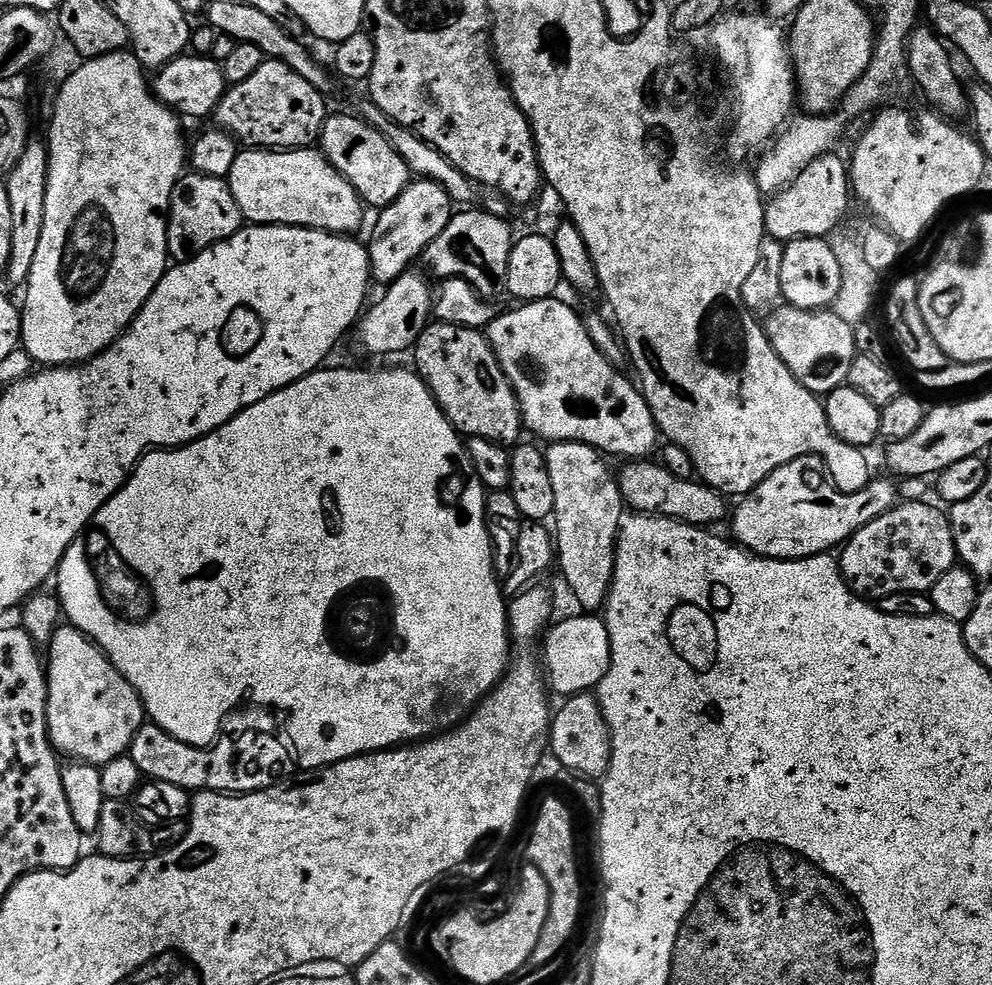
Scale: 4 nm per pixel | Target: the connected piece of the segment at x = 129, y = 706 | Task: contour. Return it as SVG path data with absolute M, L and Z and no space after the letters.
M67 622L61 623L60 627L52 635L52 640L46 646L46 675L48 677L48 701L46 702L48 741L50 741L52 747L56 749L61 757L68 756L64 758L72 762L103 766L114 762L114 758L129 755L132 743L134 742L134 734L138 734L138 730L146 723L144 703L142 702L142 698L138 698L134 686L130 686L130 682L126 682L126 678L122 678L122 674L118 674L118 670L114 670L114 662L110 662L110 658L106 658L104 651L86 633L80 632L73 624Z

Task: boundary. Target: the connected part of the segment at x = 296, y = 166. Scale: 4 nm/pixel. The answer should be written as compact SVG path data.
M311 147L295 150L244 150L226 178L245 221L252 224L292 224L323 232L359 233L366 205L338 174L323 152Z

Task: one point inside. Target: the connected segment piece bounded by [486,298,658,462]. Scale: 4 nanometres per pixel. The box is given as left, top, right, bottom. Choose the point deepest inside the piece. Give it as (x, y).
(567, 390)

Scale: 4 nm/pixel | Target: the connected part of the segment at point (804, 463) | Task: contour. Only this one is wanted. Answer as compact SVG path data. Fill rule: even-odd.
M803 456L794 458L794 462L786 462L786 466L778 466L774 474L770 474L753 492L749 492L737 503L740 504L737 508L735 505L730 516L733 532L731 535L735 543L754 556L764 556L768 560L805 560L811 556L831 553L858 529L874 522L874 518L886 514L896 507L897 503L896 488L890 481L873 478L862 490L839 492L832 485L824 467L824 459L820 456Z

